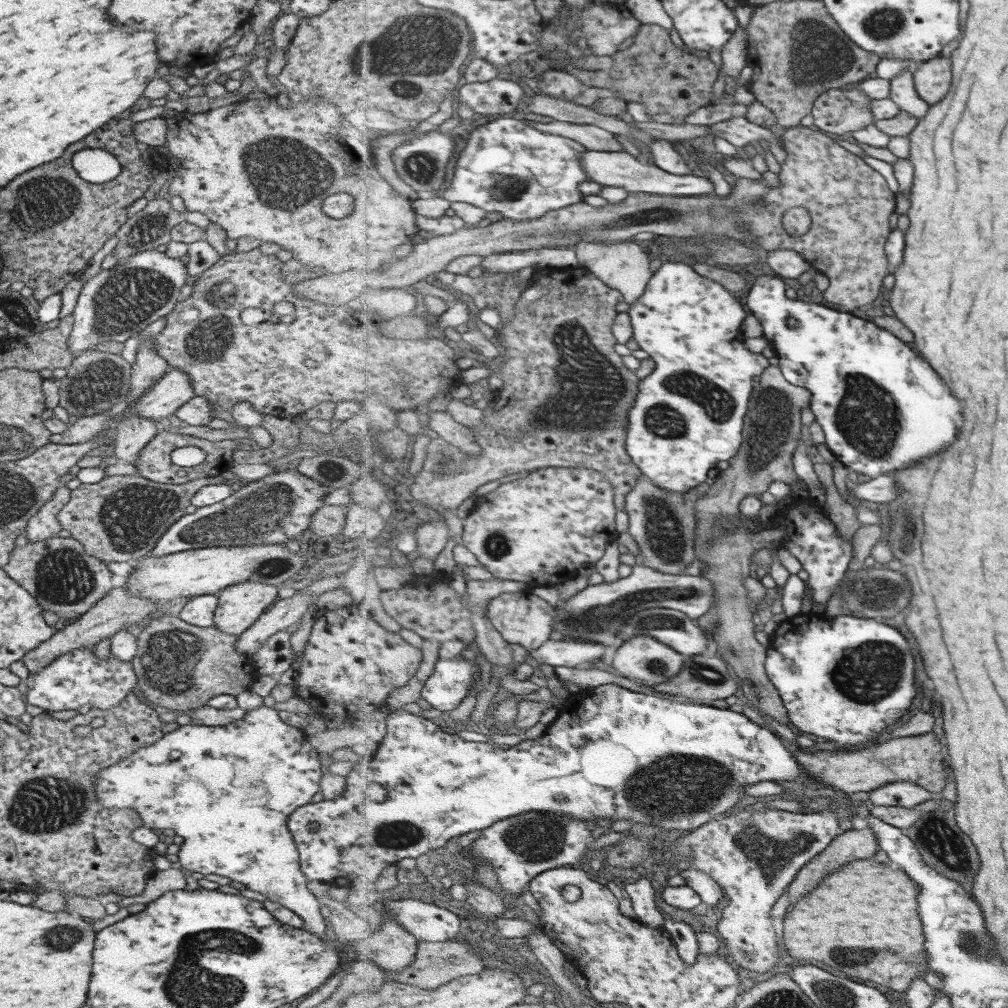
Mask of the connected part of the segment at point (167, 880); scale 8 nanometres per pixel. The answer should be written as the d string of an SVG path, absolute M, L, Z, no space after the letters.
M170 867L167 870L157 870L146 884L142 894L126 899L121 899L118 906L123 907L128 901L148 904L160 898L165 892L183 890L187 885L187 877L183 869Z

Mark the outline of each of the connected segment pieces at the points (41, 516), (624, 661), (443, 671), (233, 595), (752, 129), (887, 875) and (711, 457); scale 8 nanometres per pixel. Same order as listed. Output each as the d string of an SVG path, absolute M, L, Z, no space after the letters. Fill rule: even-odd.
M64 484L58 487L49 501L46 501L30 518L25 528L31 542L46 540L56 536L61 530L57 514L70 500L71 490Z
M636 636L618 646L612 666L619 675L654 686L681 675L684 655L652 636Z
M462 656L456 659L441 658L436 662L434 674L425 683L422 696L435 708L443 711L456 710L474 690L474 684L478 684L478 690L483 687L481 670L474 660L464 659Z
M252 580L223 588L216 595L218 597L218 608L214 612L214 627L222 633L236 636L248 630L279 599L277 585Z
M732 117L730 120L711 126L717 137L728 140L732 145L741 149L752 142L769 140L772 134L769 128L759 126L746 117Z
M862 859L834 872L810 896L804 896L794 912L786 916L786 940L792 958L810 960L810 964L826 964L838 976L854 976L854 980L874 980L896 991L906 992L914 979L930 968L930 952L926 952L926 934L920 912L920 886L904 872L872 859Z
M668 260L663 262L662 267L652 278L648 290L643 298L631 304L629 313L633 318L635 328L635 339L639 346L648 352L657 362L656 370L641 382L641 394L637 400L637 406L630 412L629 438L627 439L627 448L635 463L645 472L645 476L650 477L654 484L671 490L672 492L690 492L692 488L698 488L700 484L704 484L708 480L708 474L712 468L717 468L720 462L732 460L738 456L742 444L744 444L744 432L746 430L746 415L750 410L750 402L753 402L754 388L756 387L756 376L762 376L764 372L770 368L771 351L768 353L754 352L748 348L747 336L744 334L744 323L752 314L747 305L742 304L742 300L736 296L729 288L722 284L718 284L716 280L710 280L706 276L702 276L694 268L693 262L688 260ZM674 410L674 414L678 412L678 416L682 418L668 418L666 412Z

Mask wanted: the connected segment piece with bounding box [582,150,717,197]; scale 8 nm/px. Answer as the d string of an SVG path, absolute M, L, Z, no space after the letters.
M590 150L582 158L584 171L592 177L593 181L606 186L617 186L616 188L626 188L630 194L644 192L654 195L664 196L710 196L716 194L714 181L705 176L693 176L671 174L668 170L663 170L657 165L642 163L636 156L628 152L600 152Z

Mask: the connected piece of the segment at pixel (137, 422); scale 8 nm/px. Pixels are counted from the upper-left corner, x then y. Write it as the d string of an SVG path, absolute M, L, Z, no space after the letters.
M128 413L117 420L112 434L112 441L115 444L114 459L133 464L138 453L156 435L156 424L152 419Z

